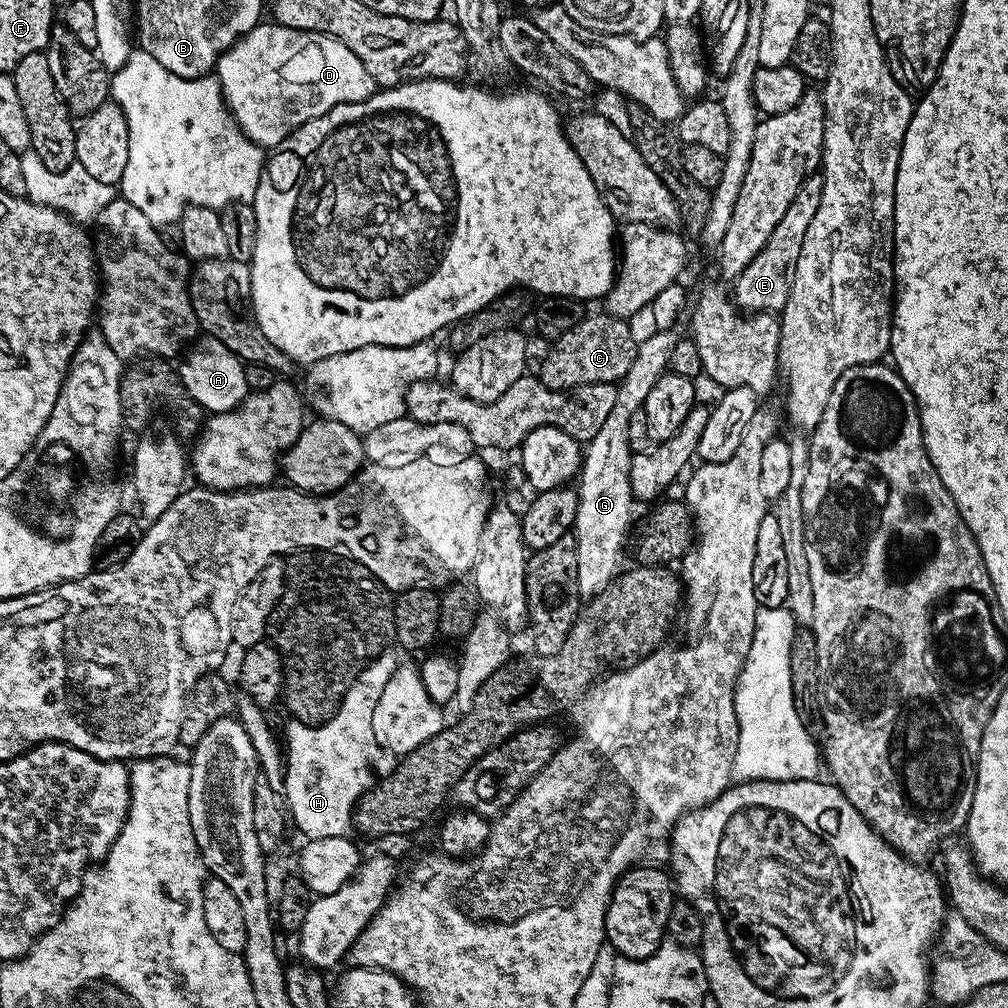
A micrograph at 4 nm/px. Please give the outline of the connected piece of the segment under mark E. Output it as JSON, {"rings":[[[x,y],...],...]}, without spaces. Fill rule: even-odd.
{"rings":[[[820,174],[804,179],[798,194],[794,194],[794,202],[790,202],[790,207],[786,209],[786,214],[782,214],[778,226],[774,226],[770,238],[766,238],[766,246],[762,246],[762,250],[754,254],[754,262],[750,262],[750,266],[746,266],[746,270],[742,270],[742,274],[736,277],[734,303],[737,309],[748,314],[779,314],[784,311],[786,298],[790,298],[790,286],[794,282],[794,270],[798,266],[798,254],[802,254],[802,241],[806,238],[806,230],[810,227],[815,212],[818,211],[818,202],[822,202],[823,181],[823,175]]]}

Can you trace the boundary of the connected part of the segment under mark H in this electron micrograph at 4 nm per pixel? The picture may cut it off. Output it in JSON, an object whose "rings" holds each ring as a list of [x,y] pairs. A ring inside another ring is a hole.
{"rings":[[[388,655],[377,656],[361,670],[356,683],[345,694],[339,710],[325,724],[309,726],[295,722],[289,723],[282,795],[286,801],[287,811],[290,813],[291,823],[297,824],[305,832],[305,837],[317,840],[331,836],[348,836],[353,831],[352,811],[355,810],[361,796],[374,783],[372,768],[368,765],[368,755],[371,754],[372,748],[374,749],[372,738],[374,706],[378,706],[378,698],[382,698],[382,690],[386,690],[386,682],[390,682],[390,678],[398,667],[398,660]]]}

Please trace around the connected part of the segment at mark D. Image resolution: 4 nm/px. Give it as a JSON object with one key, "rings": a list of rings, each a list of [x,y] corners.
{"rings":[[[261,22],[232,48],[227,48],[216,63],[214,75],[220,81],[224,102],[236,124],[248,137],[265,150],[276,145],[308,120],[326,114],[340,104],[369,100],[378,91],[376,79],[362,66],[358,54],[325,32],[303,32],[275,22]]]}

